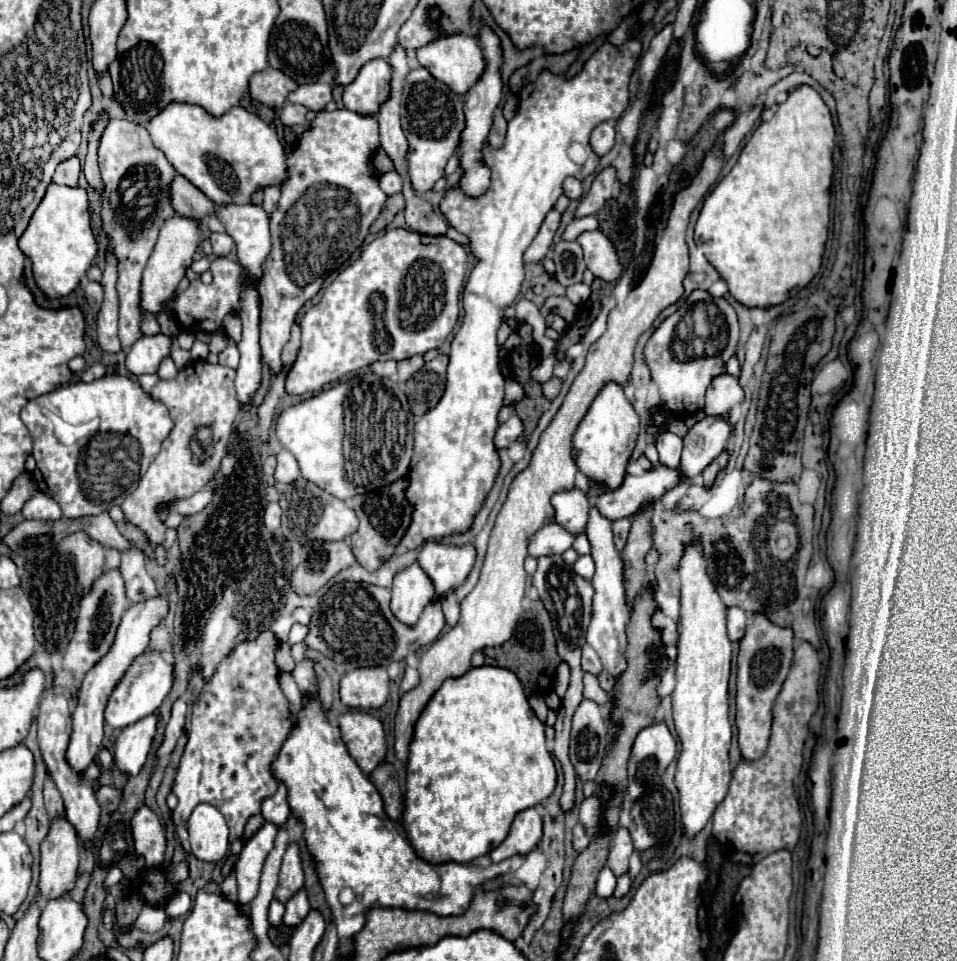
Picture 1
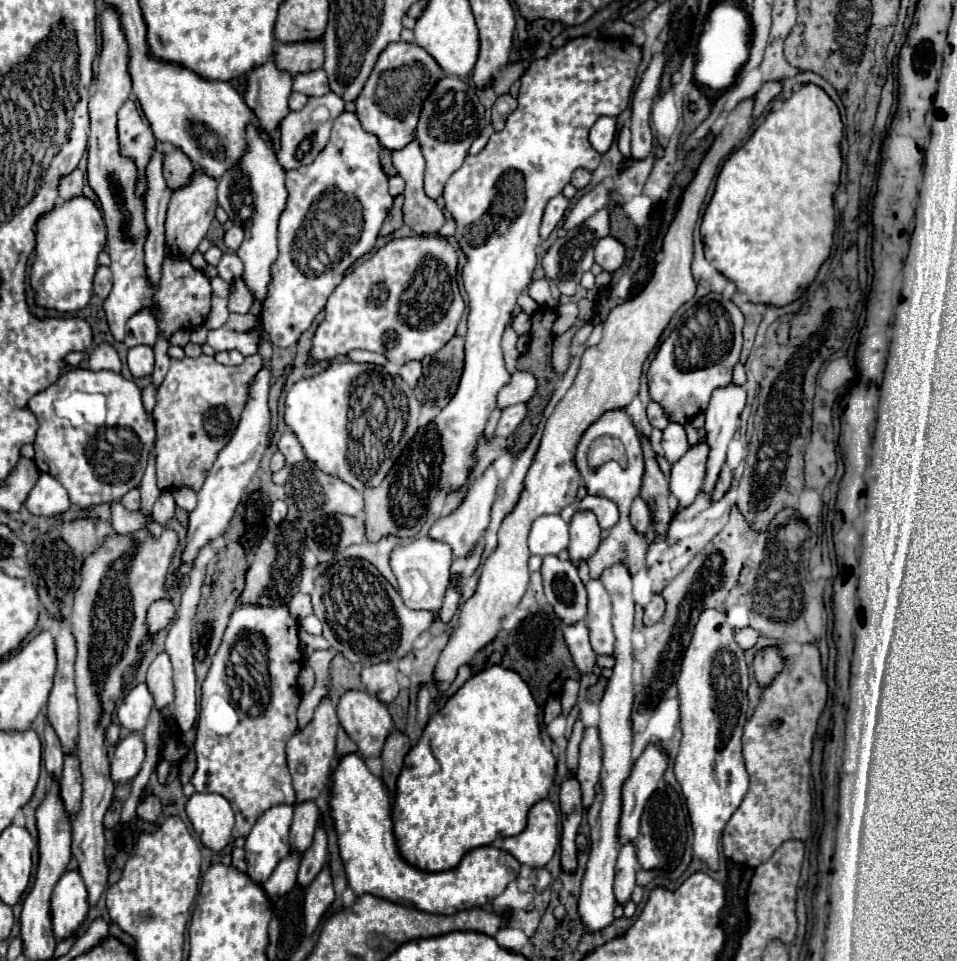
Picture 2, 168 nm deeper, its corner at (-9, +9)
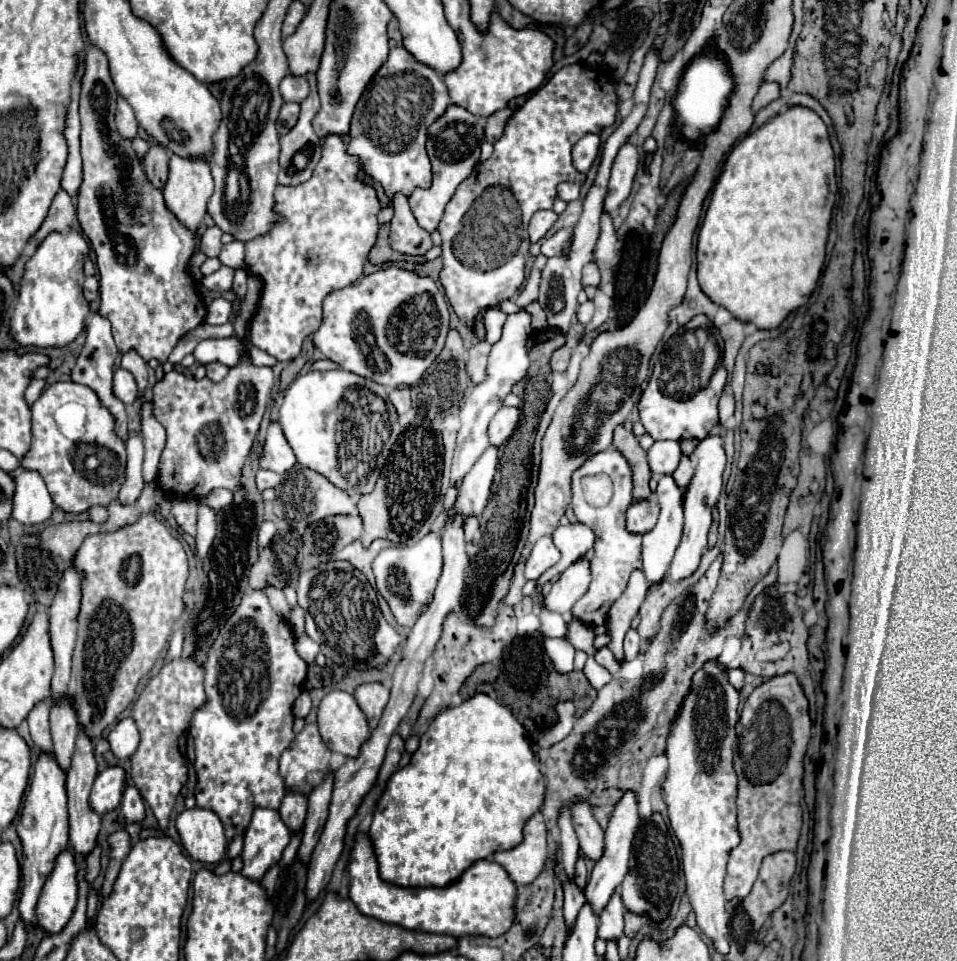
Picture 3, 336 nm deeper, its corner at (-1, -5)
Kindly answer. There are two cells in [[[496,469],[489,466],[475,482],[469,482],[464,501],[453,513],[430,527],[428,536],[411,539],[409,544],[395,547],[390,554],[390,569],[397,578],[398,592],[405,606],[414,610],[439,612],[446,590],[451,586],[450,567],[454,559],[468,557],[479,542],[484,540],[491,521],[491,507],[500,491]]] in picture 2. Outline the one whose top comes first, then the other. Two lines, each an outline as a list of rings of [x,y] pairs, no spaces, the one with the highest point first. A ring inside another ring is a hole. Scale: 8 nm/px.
[[[489,466],[481,477],[477,478],[475,482],[469,482],[469,488],[464,501],[461,502],[460,507],[453,513],[437,522],[430,527],[428,537],[436,541],[444,542],[449,545],[454,559],[460,557],[468,557],[473,552],[473,549],[479,542],[484,540],[487,528],[491,521],[491,507],[498,499],[498,494],[495,496],[495,491],[500,491],[500,485],[496,469]]]
[[[428,536],[411,539],[409,544],[395,547],[390,554],[390,569],[397,578],[398,592],[405,606],[414,610],[439,612],[446,590],[451,586],[450,567],[453,560],[449,545]]]

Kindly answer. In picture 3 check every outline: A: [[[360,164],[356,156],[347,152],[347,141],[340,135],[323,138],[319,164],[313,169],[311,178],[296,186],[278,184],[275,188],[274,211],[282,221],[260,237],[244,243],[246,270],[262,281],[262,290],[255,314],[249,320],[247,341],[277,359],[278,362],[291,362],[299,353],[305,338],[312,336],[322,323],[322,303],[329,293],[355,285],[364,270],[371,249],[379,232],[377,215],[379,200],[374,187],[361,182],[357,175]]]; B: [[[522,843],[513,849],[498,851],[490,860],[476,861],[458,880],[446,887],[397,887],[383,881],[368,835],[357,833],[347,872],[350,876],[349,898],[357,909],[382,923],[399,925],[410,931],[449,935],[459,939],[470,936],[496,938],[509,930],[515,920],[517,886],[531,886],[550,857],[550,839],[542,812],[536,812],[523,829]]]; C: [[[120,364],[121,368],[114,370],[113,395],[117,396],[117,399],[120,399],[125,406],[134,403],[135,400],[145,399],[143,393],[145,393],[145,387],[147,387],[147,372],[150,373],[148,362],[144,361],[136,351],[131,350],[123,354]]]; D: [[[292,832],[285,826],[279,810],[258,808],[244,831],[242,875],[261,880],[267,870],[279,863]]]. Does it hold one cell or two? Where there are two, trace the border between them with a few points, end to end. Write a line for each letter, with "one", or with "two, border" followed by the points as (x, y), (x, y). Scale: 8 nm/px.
A: one
B: two, border (491, 859), (498, 862), (504, 868), (516, 886)
C: two, border (121, 368), (124, 368), (134, 379), (137, 387), (136, 396), (139, 399)
D: one

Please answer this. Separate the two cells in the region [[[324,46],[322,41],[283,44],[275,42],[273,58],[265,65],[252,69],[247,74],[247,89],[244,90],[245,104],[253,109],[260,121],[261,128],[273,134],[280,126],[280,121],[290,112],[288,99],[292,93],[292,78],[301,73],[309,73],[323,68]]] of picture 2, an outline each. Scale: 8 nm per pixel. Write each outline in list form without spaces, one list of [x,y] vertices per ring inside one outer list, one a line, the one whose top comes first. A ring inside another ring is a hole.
[[[276,41],[272,61],[277,69],[294,78],[301,73],[323,68],[324,46],[322,41],[291,44]]]
[[[272,60],[265,62],[265,65],[261,65],[257,69],[252,69],[247,77],[247,89],[242,95],[245,104],[253,109],[260,121],[261,128],[268,131],[269,134],[273,134],[280,126],[280,121],[290,112],[288,99],[292,93],[292,78],[289,73],[277,69]]]

